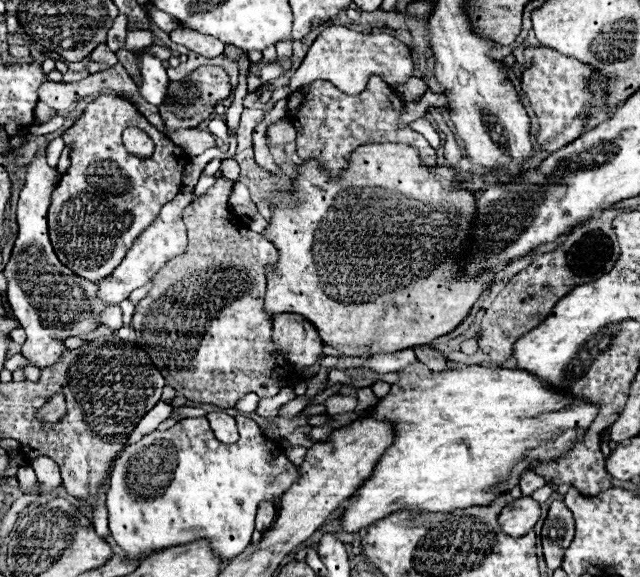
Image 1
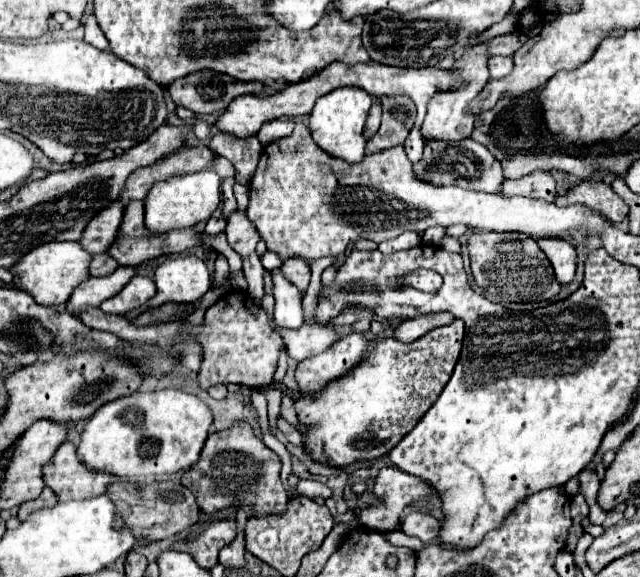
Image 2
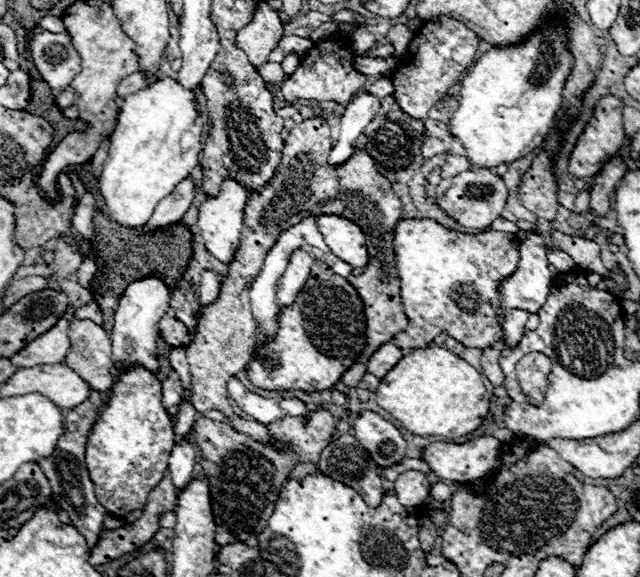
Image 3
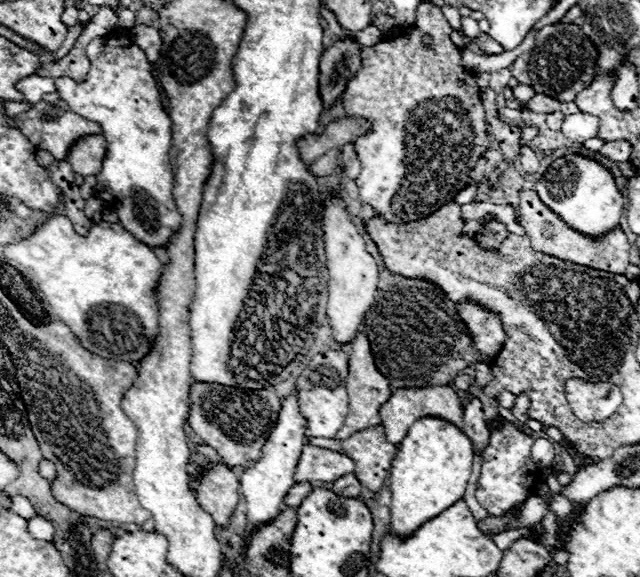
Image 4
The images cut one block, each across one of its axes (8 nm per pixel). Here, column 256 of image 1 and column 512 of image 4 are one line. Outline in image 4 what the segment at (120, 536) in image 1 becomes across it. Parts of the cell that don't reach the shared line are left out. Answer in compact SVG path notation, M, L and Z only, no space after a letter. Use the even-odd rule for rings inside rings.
M506 422L502 432L498 432L494 428L490 428L490 430L492 430L492 438L482 456L482 474L478 478L476 498L488 514L498 516L498 514L514 508L516 504L524 502L532 494L530 488L536 486L542 478L540 478L540 472L536 472L538 466L530 460L530 450L534 444L532 436L520 432L510 422Z

